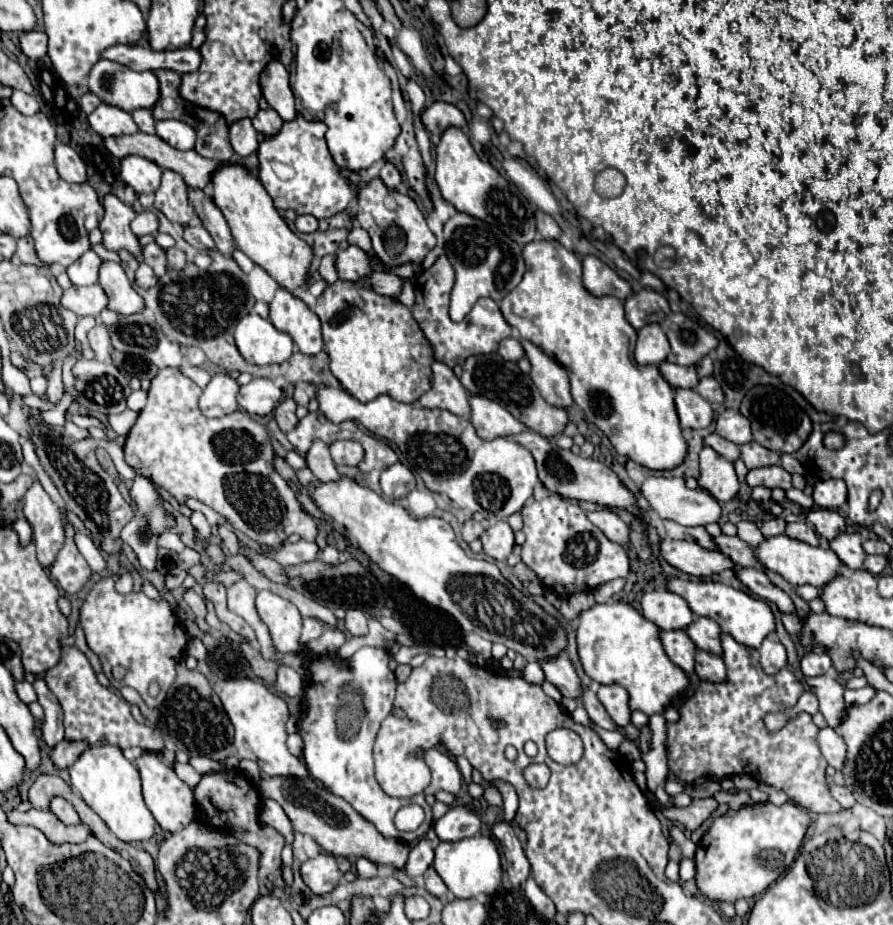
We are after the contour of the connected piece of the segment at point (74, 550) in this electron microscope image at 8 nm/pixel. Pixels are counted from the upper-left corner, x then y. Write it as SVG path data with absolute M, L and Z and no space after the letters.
M66 523L64 531L66 531L66 541L60 553L56 555L54 563L48 567L48 575L56 583L56 587L62 591L62 595L72 597L90 579L92 569L74 543L74 527Z

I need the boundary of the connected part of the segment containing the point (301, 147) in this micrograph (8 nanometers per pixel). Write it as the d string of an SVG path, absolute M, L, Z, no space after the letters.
M296 115L296 119L284 121L278 133L268 135L264 143L260 143L258 179L278 209L294 209L300 215L310 213L316 219L326 219L344 211L354 199L356 187L352 187L352 183L348 187L348 181L340 175L340 169L326 147L324 133L326 125L322 121L308 121L302 115Z

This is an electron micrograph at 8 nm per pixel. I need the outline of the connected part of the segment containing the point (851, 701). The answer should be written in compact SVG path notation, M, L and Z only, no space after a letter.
M866 685L862 689L846 689L844 691L844 699L846 699L846 705L862 705L862 703L868 703L872 697L876 695L876 689Z

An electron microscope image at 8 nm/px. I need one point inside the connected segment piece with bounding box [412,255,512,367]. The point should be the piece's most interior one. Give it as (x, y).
(481, 330)

